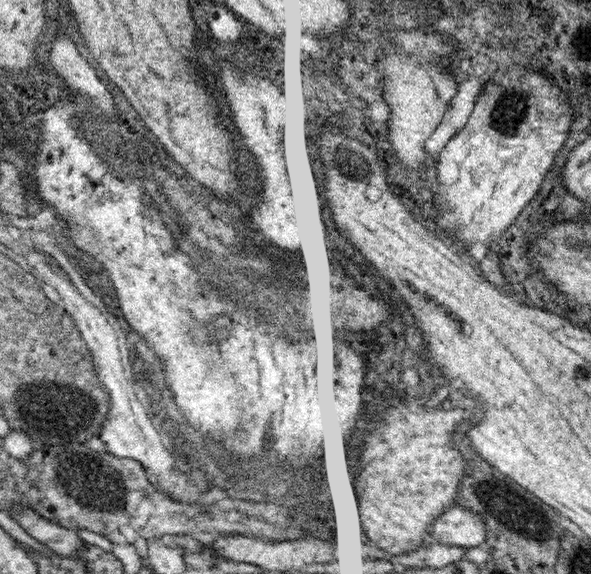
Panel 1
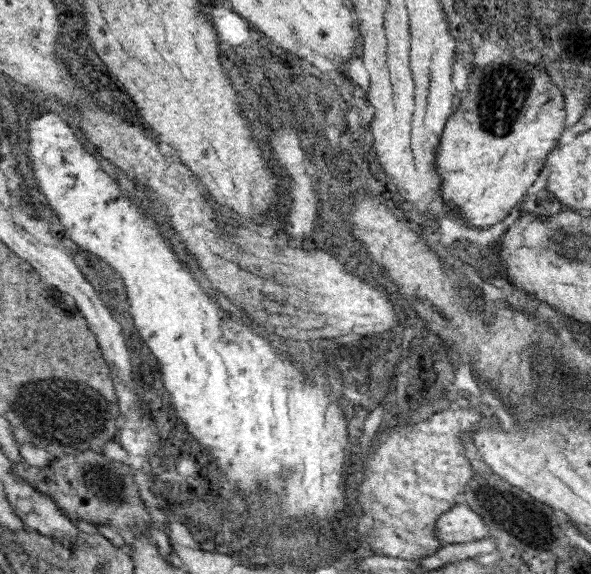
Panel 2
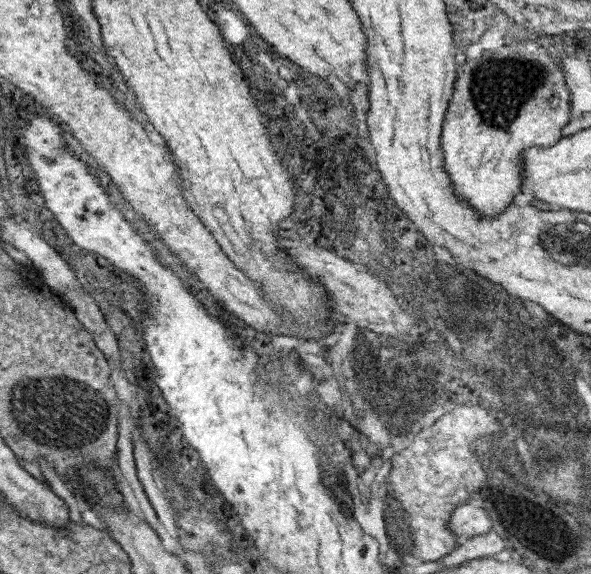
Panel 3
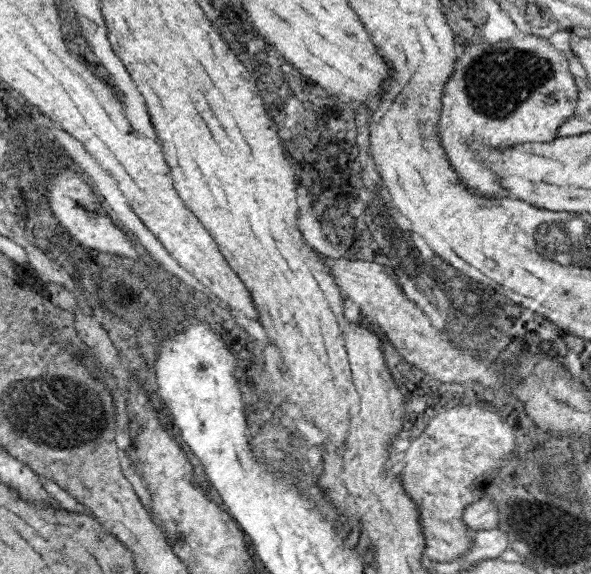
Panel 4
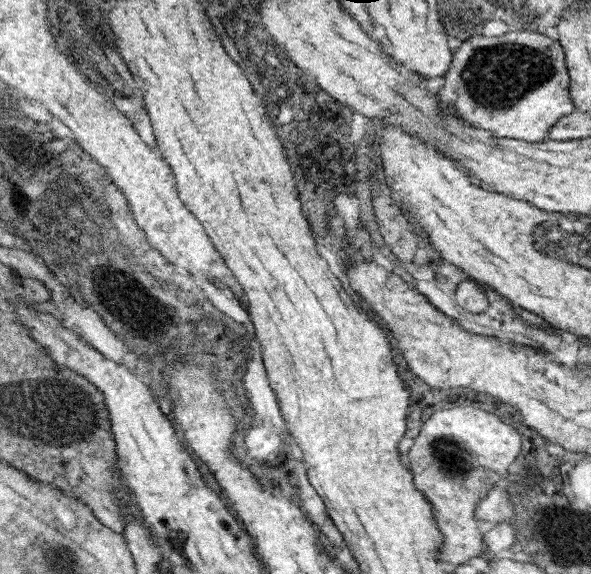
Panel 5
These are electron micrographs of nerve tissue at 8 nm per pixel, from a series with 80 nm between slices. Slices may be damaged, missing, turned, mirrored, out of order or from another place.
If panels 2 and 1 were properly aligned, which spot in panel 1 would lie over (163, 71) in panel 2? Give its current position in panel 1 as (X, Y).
(159, 71)

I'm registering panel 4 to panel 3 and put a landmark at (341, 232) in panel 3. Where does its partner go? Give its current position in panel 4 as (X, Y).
(341, 232)

